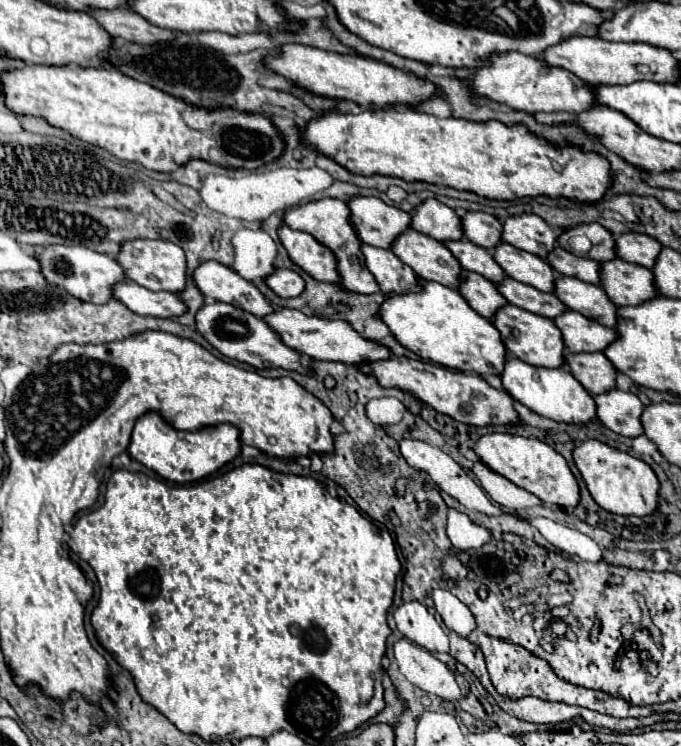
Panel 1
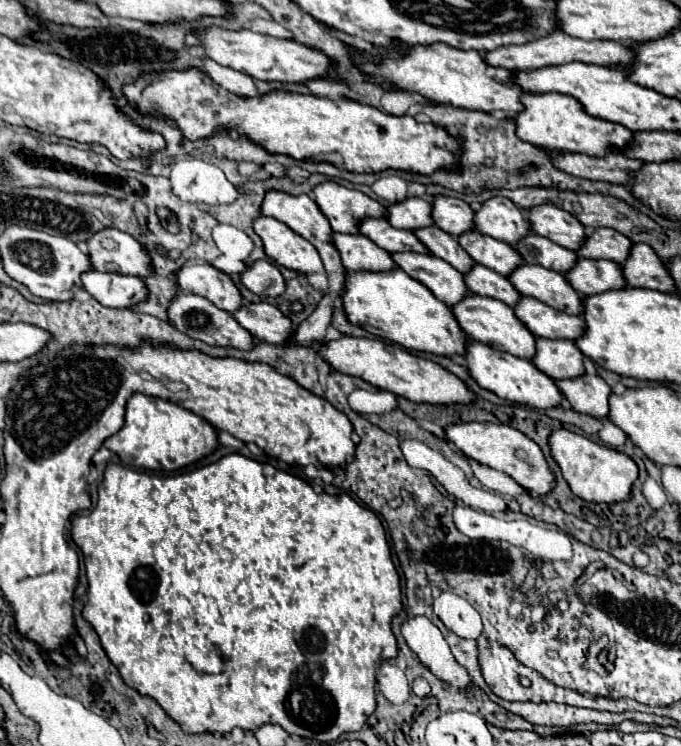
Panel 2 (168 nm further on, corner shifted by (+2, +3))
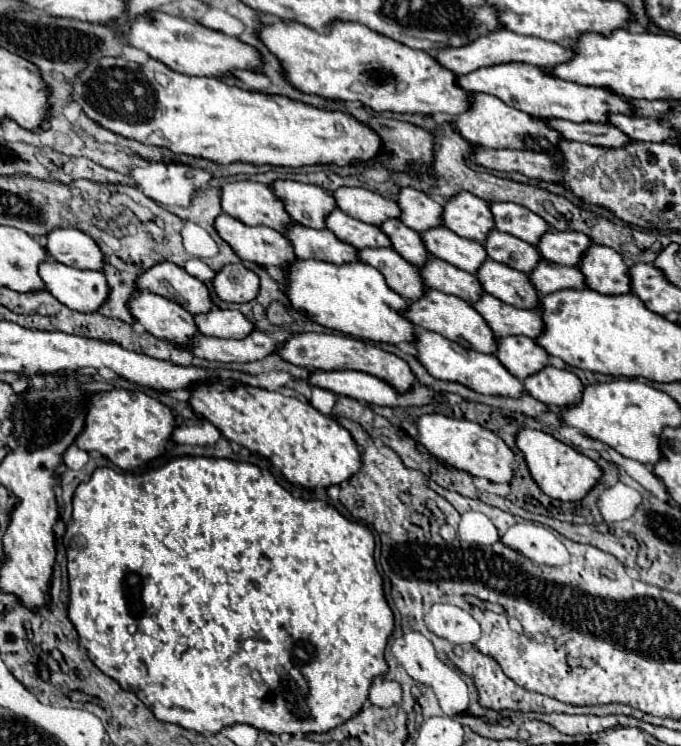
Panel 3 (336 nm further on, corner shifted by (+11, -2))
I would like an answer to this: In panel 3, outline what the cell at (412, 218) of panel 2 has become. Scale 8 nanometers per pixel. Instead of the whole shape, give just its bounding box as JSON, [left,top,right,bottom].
[332,187,400,225]

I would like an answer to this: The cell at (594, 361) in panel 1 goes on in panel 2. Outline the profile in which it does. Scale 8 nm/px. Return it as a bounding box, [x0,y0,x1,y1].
[533,338,583,380]

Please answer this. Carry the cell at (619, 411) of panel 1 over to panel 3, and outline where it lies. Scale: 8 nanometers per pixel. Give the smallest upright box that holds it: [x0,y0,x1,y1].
[524,365,584,409]

